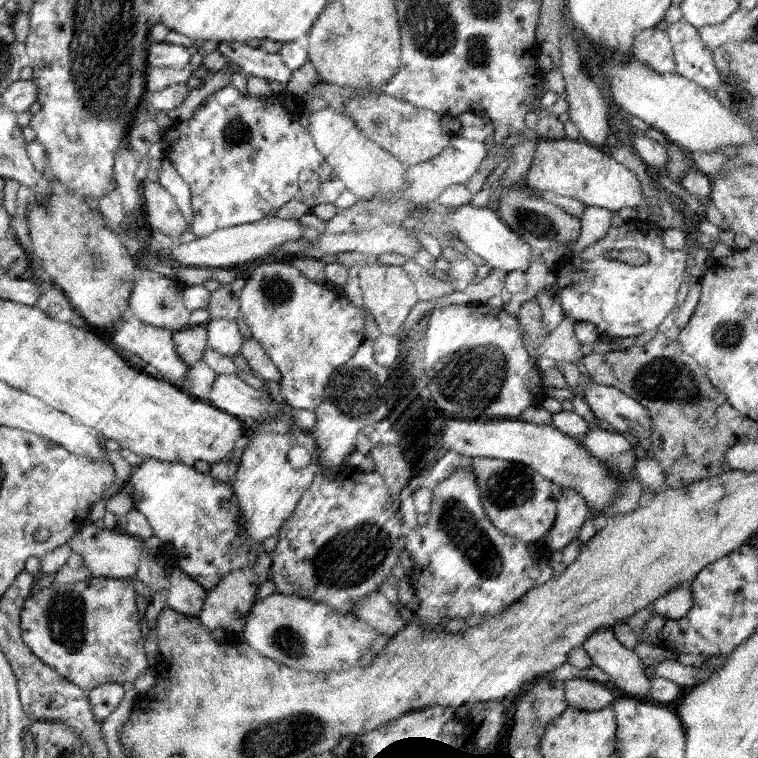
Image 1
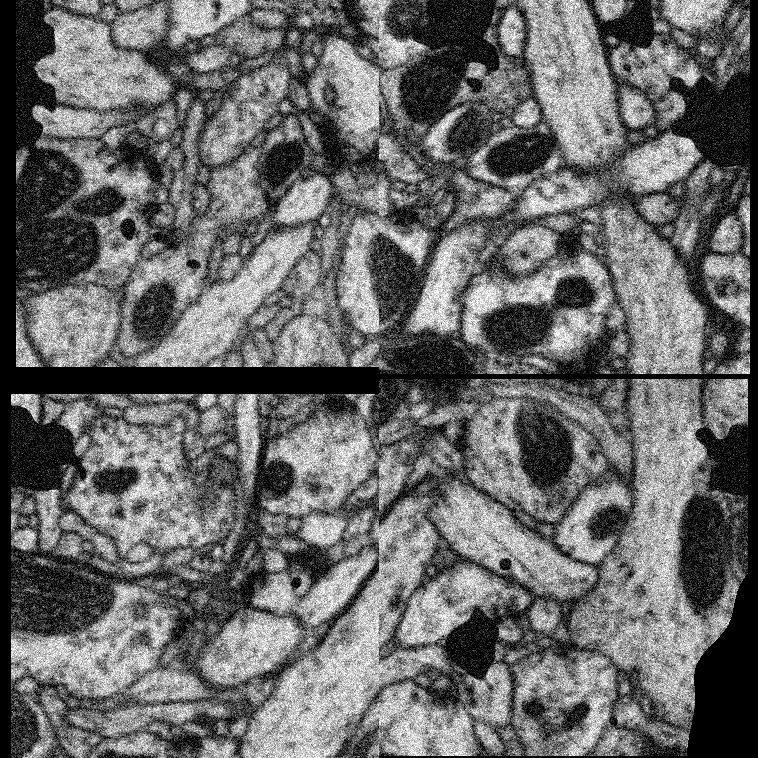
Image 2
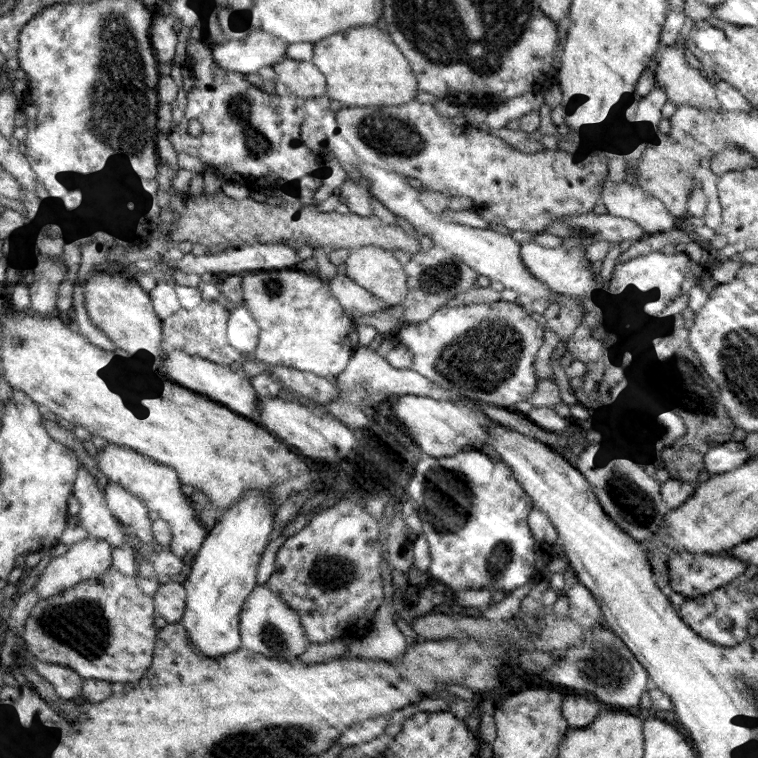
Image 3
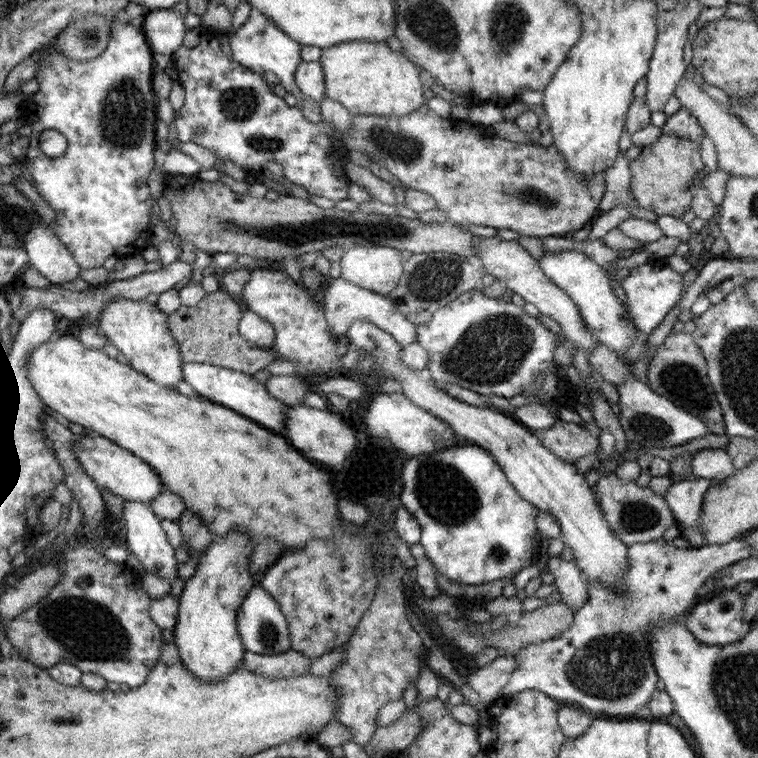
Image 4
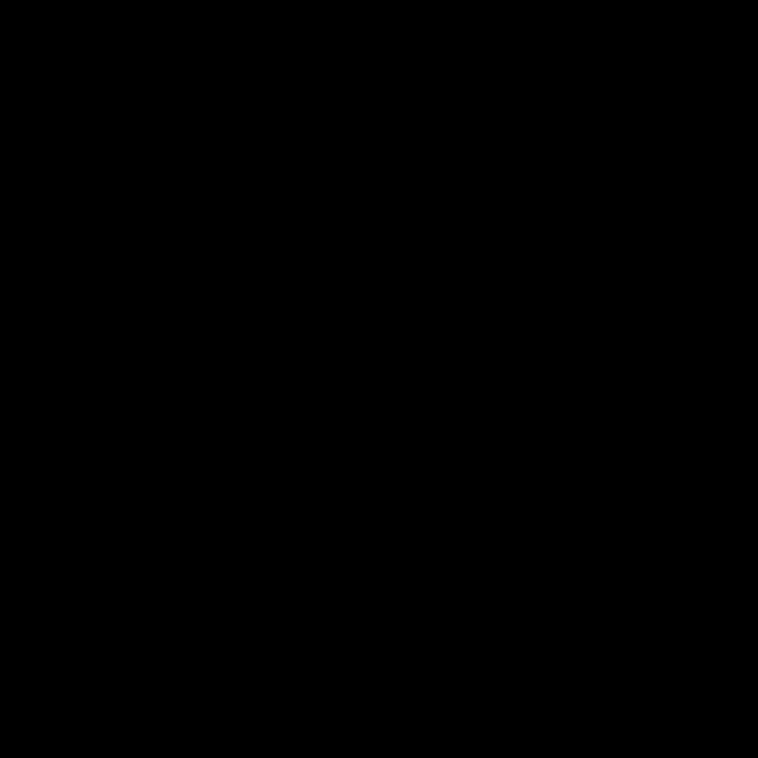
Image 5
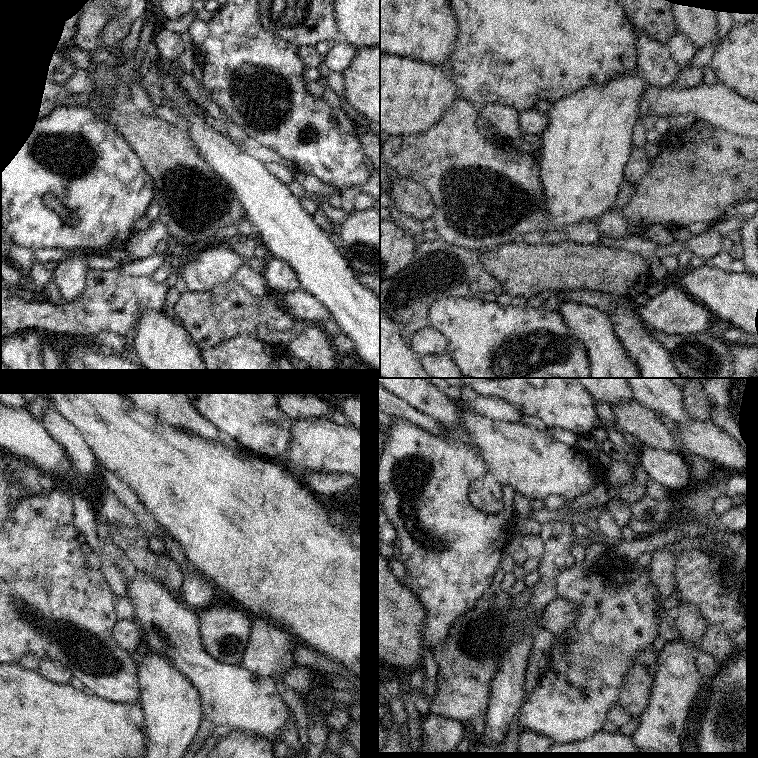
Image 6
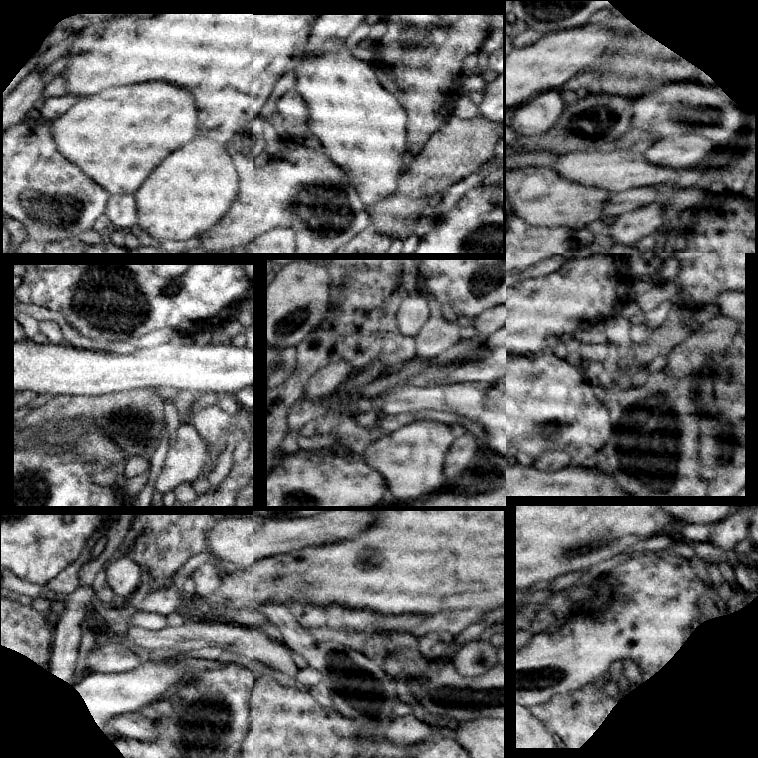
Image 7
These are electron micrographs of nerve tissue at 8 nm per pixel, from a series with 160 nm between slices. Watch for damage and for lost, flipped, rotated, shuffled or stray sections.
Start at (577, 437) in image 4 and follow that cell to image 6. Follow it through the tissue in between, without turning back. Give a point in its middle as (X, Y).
(532, 461)

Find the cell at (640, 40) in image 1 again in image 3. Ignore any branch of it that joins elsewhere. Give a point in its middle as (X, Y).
(683, 85)

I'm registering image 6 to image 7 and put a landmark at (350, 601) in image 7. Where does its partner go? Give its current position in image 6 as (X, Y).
(179, 516)

